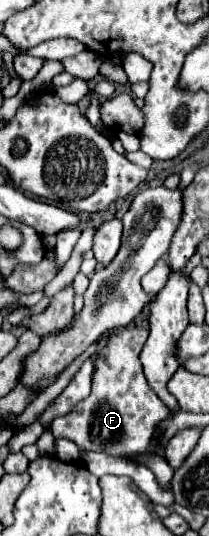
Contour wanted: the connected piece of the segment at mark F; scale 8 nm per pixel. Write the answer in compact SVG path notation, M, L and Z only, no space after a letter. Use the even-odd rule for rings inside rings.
M128 325L124 329L118 329L110 335L108 345L98 353L94 361L94 375L92 375L92 391L86 399L78 401L66 415L56 417L50 423L50 429L54 437L68 437L84 451L102 451L112 457L124 457L124 455L140 455L142 449L148 449L150 437L154 435L154 429L160 421L168 419L166 405L152 393L148 387L148 381L142 373L140 365L140 349L144 347L144 341L148 339L148 329L138 329L134 325Z

